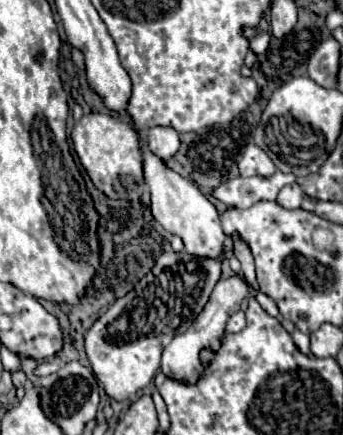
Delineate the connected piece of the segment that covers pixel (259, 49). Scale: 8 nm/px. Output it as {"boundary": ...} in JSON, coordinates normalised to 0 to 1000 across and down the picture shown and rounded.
{"boundary":[[[761,76],[761,80],[749,80],[743,90],[732,90],[726,94],[726,113],[743,122],[743,126],[761,126],[767,117],[778,117],[778,108],[784,108],[784,76]]]}

